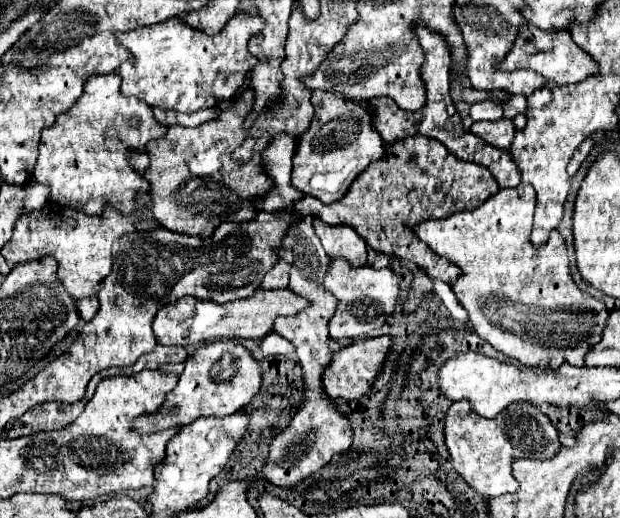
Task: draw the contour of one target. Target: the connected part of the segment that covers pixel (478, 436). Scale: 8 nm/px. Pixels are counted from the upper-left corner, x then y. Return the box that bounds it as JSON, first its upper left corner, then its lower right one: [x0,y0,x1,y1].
[445,401,561,497]

